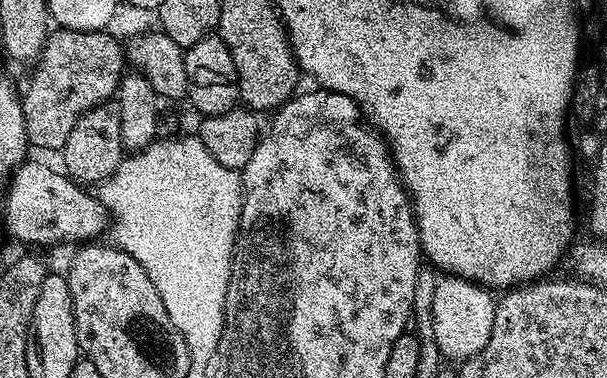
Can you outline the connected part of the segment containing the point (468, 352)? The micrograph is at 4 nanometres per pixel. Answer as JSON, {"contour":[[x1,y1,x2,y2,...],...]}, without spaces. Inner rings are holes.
{"contour":[[444,274,438,280,433,296,433,336,436,337,437,349,444,360,471,359,481,353,485,345,489,345,496,302,496,296,488,288,462,279,459,275]]}

